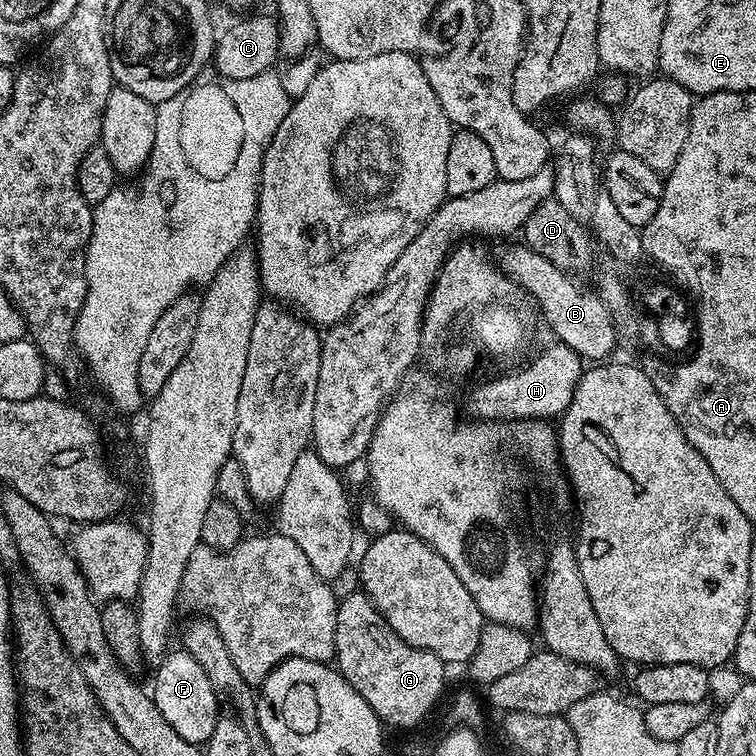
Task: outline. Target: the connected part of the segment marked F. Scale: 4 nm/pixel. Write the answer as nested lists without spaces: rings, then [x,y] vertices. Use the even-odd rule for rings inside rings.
[[[183,650],[169,651],[159,661],[160,669],[156,672],[156,685],[150,688],[150,695],[156,701],[158,710],[162,710],[162,718],[174,726],[177,734],[182,734],[186,742],[207,745],[208,739],[214,734],[216,719],[222,715],[222,708],[216,705],[218,694],[210,686],[210,678],[206,678],[206,670],[190,658]]]

